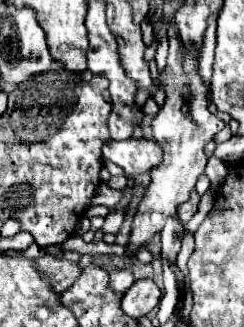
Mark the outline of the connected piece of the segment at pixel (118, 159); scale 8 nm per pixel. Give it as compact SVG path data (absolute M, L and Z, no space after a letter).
M128 138L120 142L112 140L104 144L102 154L106 160L124 168L126 174L142 174L162 162L162 148L154 140L146 138Z

